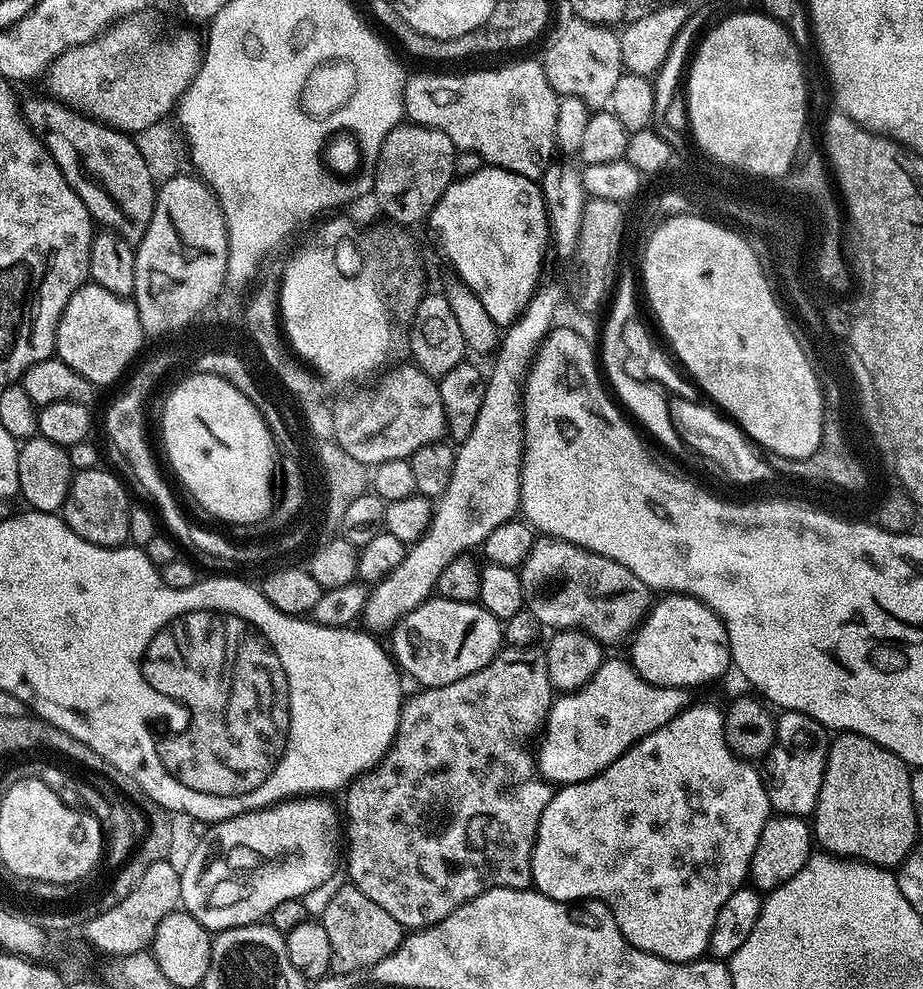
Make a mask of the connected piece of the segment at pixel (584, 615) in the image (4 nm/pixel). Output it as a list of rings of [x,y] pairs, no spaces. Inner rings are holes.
[[[541,535],[537,538],[530,554],[526,554],[526,562],[518,571],[522,590],[525,594],[530,594],[526,606],[532,611],[534,618],[538,618],[541,626],[548,630],[579,628],[590,633],[604,646],[616,644],[619,640],[627,641],[635,633],[654,600],[653,589],[644,585],[642,578],[630,574],[626,566],[557,536]]]

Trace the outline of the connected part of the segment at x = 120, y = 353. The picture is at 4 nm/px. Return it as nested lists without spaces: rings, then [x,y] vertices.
[[[85,282],[81,284],[80,288],[74,290],[74,294],[62,310],[56,327],[55,355],[62,362],[66,362],[66,366],[70,366],[70,370],[74,370],[82,378],[89,380],[92,385],[101,386],[100,384],[114,383],[124,371],[123,376],[133,367],[132,359],[139,354],[144,340],[146,341],[144,327],[138,318],[136,305],[129,297],[119,296],[102,286]]]

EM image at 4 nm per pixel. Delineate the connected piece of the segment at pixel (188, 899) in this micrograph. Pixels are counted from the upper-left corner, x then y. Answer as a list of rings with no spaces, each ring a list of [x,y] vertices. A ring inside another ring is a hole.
[[[293,798],[283,800],[271,808],[260,808],[257,812],[244,812],[243,815],[235,816],[232,819],[215,821],[209,827],[211,829],[205,834],[204,838],[195,846],[186,860],[186,864],[181,867],[180,901],[183,909],[196,918],[198,922],[201,922],[208,931],[224,931],[238,926],[246,926],[247,924],[261,923],[265,918],[271,917],[274,906],[278,906],[278,902],[301,899],[309,894],[310,890],[314,890],[316,886],[321,886],[322,882],[326,882],[342,864],[342,816],[337,805],[335,808],[328,800],[331,799]]]

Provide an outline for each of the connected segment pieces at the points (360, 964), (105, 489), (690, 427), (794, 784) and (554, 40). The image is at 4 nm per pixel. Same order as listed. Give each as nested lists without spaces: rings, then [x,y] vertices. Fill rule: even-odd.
[[[345,886],[335,894],[326,907],[322,923],[330,938],[330,950],[335,967],[342,972],[357,972],[362,968],[372,968],[382,958],[394,954],[406,935],[403,926],[382,910],[378,902],[370,902],[362,890]]]
[[[104,466],[81,468],[70,482],[66,502],[62,509],[62,519],[66,527],[74,530],[78,538],[103,548],[119,548],[129,543],[128,539],[128,492],[124,484]]]
[[[673,397],[669,401],[669,414],[683,444],[714,462],[736,484],[754,484],[773,479],[776,473],[768,460],[741,431],[739,425],[711,405],[700,403],[698,400],[679,397]]]
[[[801,712],[779,713],[776,721],[776,744],[766,757],[766,783],[773,813],[781,816],[811,817],[816,810],[818,794],[828,761],[829,729]]]
[[[568,18],[563,23],[557,23],[547,33],[542,44],[542,63],[546,82],[550,82],[557,96],[582,98],[592,110],[603,109],[611,101],[614,85],[625,71],[620,37],[612,31],[611,27],[603,24]]]

